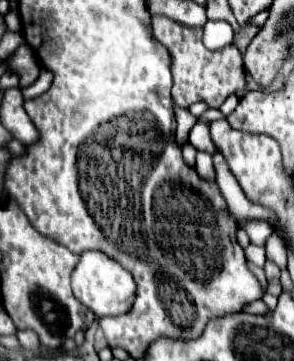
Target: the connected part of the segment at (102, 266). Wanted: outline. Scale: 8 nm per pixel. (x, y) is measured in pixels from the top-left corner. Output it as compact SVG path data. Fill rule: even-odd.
M96 251L82 253L80 265L76 265L76 269L72 273L72 291L74 291L74 297L82 305L86 305L90 311L94 311L96 317L128 313L136 299L134 277L120 263L112 261L104 253L96 253Z

